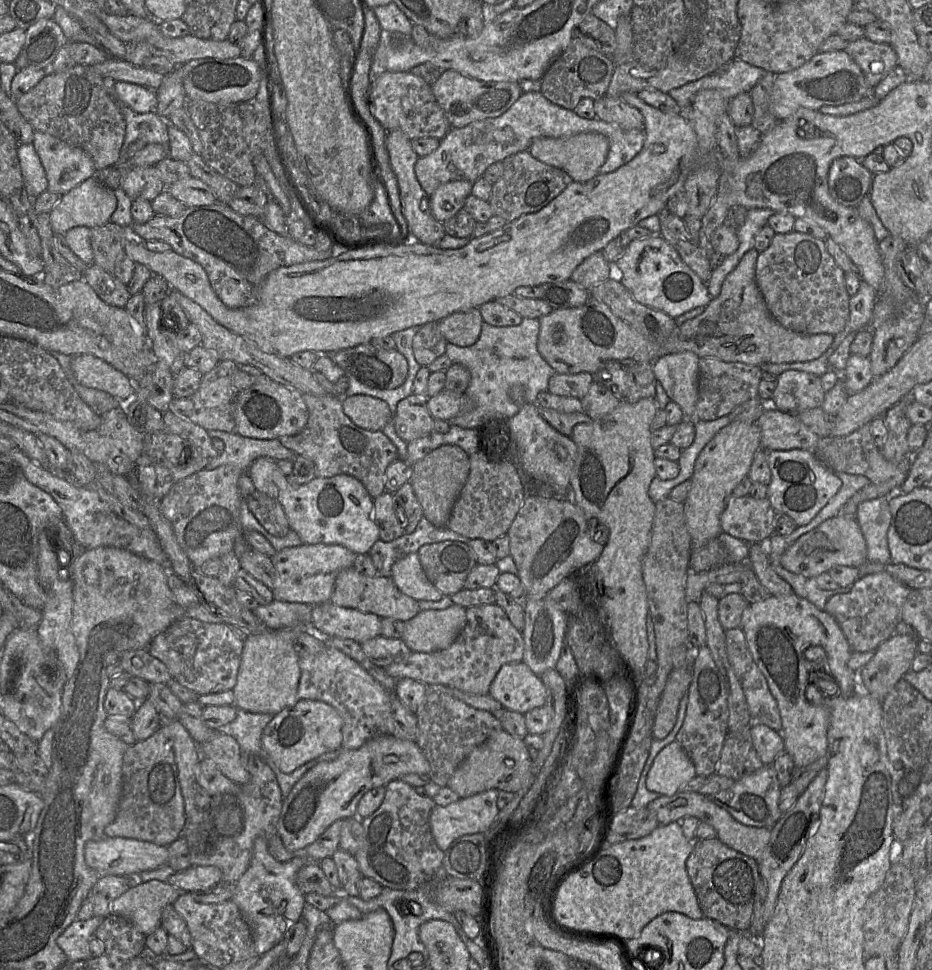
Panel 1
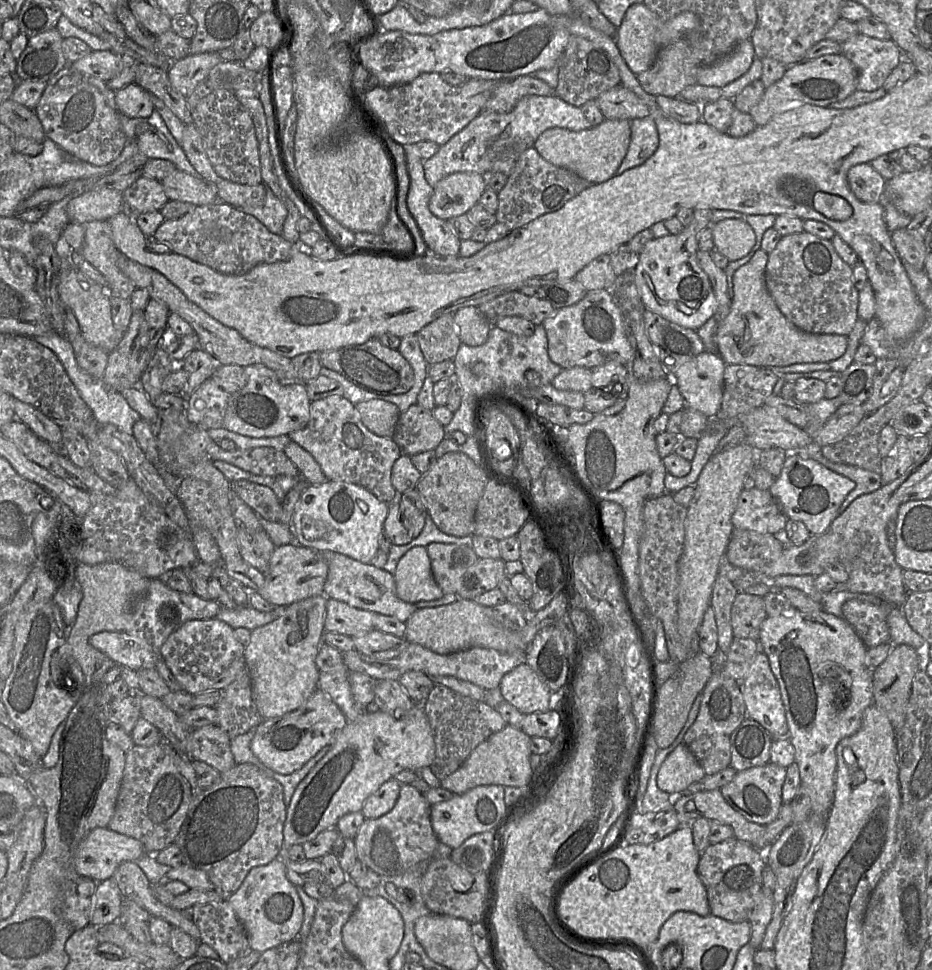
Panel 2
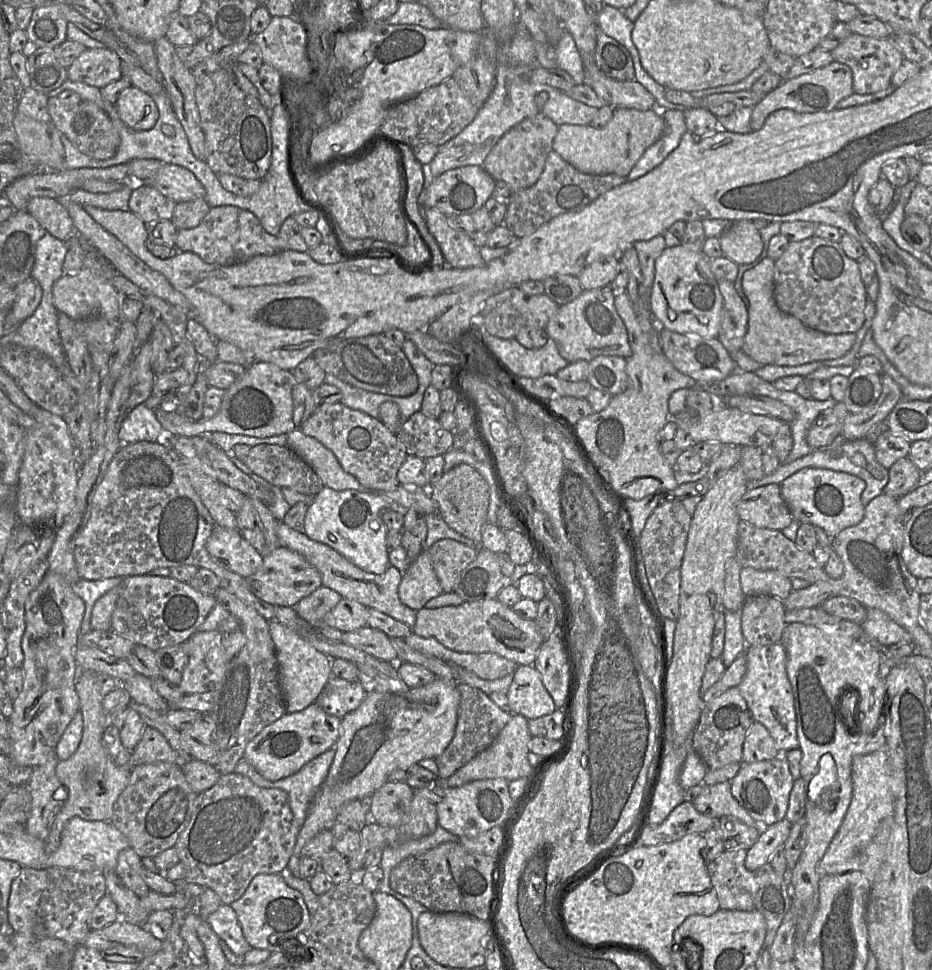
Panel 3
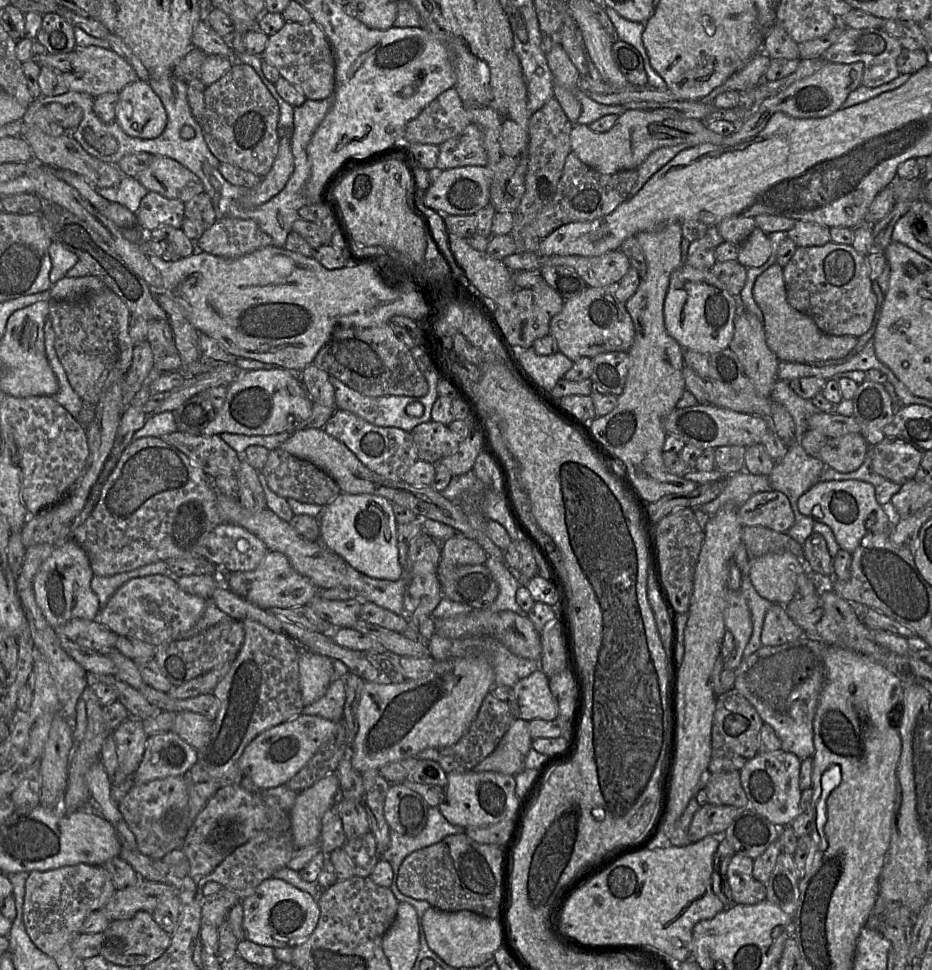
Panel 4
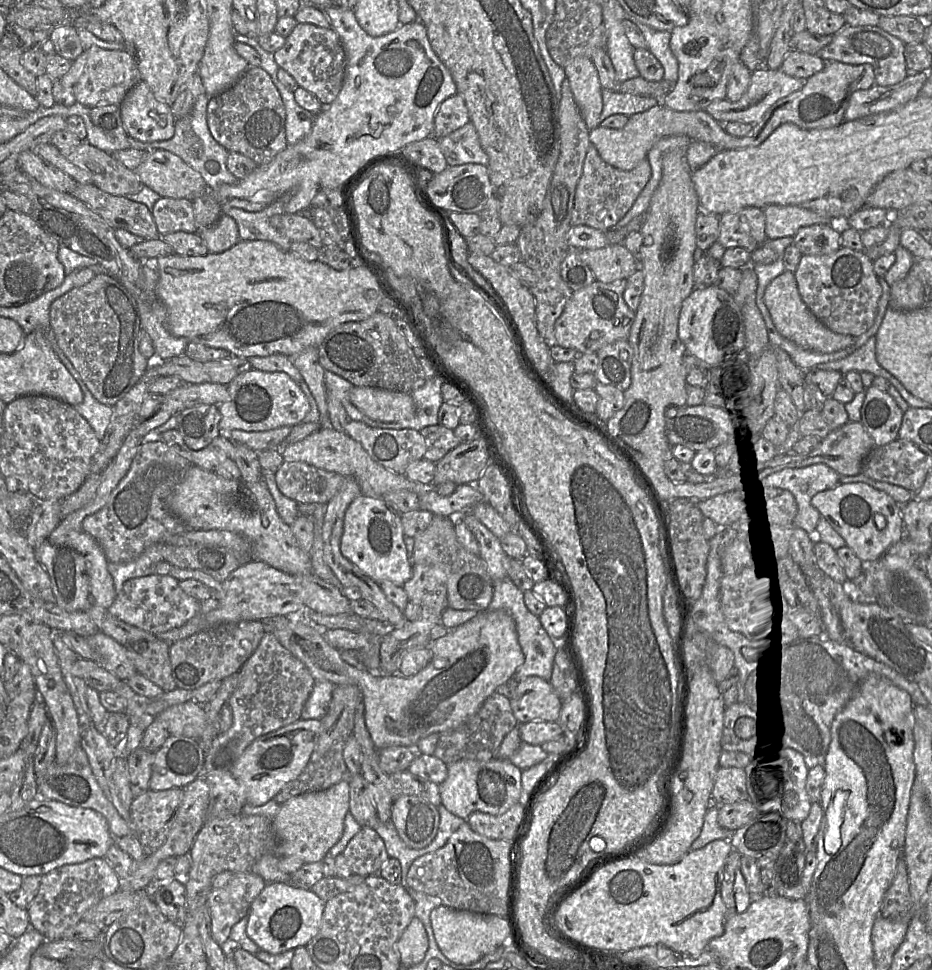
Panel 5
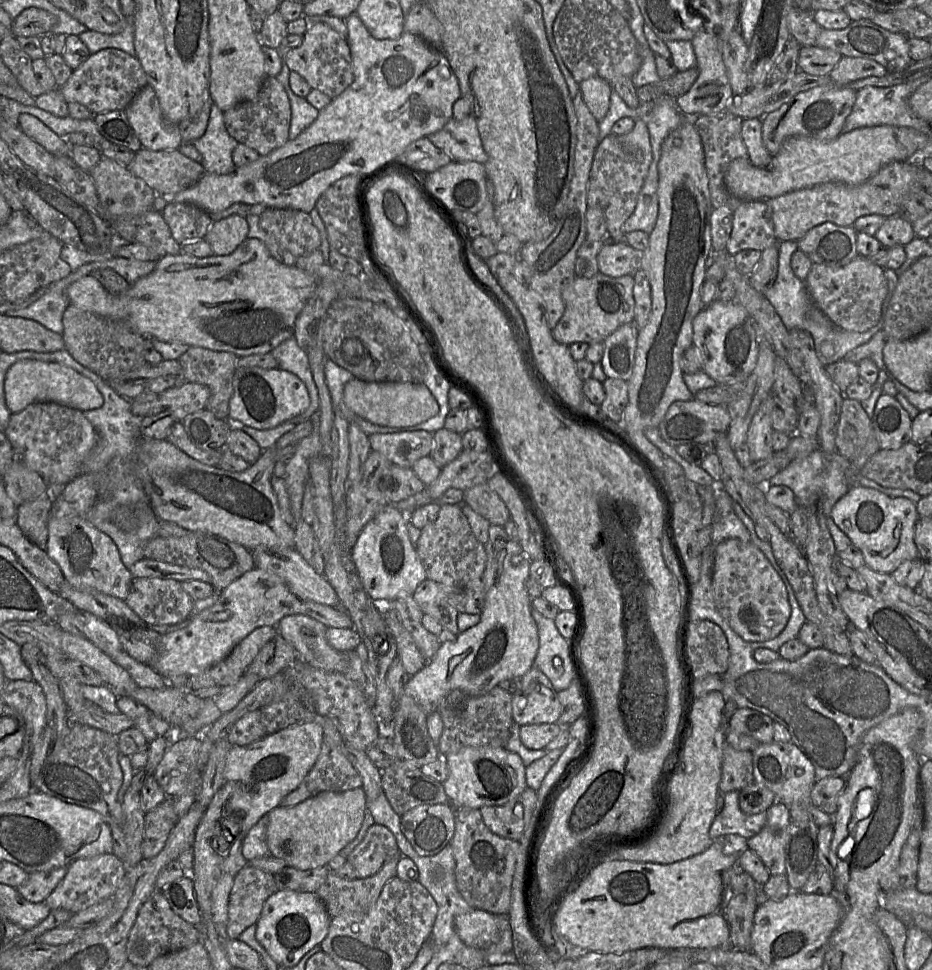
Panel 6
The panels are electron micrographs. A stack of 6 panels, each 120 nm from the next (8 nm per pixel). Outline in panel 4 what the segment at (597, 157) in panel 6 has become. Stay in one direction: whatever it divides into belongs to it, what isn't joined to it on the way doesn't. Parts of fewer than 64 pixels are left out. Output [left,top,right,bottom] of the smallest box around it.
[532,152,637,238]

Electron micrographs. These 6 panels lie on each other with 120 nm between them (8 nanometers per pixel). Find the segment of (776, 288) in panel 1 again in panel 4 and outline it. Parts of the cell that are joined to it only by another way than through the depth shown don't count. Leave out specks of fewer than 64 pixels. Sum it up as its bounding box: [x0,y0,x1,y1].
[782,241,877,337]

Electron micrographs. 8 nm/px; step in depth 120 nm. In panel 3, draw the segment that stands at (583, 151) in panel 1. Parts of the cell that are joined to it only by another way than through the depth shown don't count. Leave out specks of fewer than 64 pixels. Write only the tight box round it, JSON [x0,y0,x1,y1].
[552,108,665,177]

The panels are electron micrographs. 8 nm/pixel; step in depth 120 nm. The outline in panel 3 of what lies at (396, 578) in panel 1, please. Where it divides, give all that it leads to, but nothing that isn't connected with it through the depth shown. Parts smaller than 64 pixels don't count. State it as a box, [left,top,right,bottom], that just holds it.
[398,550,443,611]

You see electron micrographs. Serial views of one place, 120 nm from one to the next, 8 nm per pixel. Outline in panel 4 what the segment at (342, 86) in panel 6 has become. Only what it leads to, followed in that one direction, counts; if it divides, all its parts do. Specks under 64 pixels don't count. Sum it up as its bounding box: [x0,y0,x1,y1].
[261,22,335,100]

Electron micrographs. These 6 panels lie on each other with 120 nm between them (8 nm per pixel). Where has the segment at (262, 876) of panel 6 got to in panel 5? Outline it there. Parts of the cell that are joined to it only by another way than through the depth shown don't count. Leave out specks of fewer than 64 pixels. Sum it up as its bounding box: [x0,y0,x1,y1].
[207,872,267,945]

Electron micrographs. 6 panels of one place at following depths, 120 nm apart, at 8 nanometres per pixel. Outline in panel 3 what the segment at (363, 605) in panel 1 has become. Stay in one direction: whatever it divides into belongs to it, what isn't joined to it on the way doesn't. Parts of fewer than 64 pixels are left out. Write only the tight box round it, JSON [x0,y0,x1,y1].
[277,522,416,630]

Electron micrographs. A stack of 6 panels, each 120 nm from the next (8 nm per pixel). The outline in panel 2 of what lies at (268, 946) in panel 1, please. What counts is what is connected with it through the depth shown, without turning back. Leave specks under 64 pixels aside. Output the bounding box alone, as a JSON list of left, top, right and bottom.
[228,857,304,953]

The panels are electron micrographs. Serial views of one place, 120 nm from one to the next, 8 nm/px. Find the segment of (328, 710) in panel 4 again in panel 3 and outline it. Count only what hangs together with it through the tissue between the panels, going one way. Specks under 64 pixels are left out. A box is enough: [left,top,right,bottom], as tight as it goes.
[316,676,367,719]

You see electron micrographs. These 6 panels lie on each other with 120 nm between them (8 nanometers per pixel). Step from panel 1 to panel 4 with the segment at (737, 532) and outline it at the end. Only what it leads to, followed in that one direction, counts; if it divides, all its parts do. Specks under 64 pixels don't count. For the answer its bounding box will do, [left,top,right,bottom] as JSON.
[738,489,795,532]

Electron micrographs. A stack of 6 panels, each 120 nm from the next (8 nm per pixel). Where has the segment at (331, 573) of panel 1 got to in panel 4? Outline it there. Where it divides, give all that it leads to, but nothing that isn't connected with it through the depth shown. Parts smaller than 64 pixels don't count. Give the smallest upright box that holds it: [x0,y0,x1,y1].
[225,551,319,609]

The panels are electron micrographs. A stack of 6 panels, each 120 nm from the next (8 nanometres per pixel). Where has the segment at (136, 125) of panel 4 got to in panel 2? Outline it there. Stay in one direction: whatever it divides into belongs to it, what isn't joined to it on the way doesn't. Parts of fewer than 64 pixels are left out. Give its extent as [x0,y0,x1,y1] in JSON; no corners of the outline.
[115,82,153,118]

